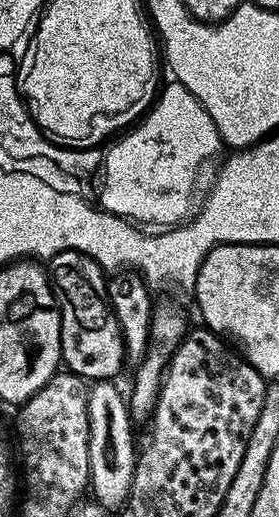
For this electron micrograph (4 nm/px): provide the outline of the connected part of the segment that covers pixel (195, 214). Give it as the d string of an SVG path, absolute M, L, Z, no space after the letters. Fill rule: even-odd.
M170 82L141 121L125 135L127 138L113 143L110 174L104 179L106 194L102 198L106 198L110 210L134 214L134 218L150 218L150 238L142 238L142 242L170 238L170 234L182 234L182 230L198 226L206 206L210 206L210 198L214 198L214 190L218 190L218 182L222 182L222 174L226 174L226 166L230 166L230 158L242 154L222 134L214 110L197 98L194 90L183 91L179 82Z

